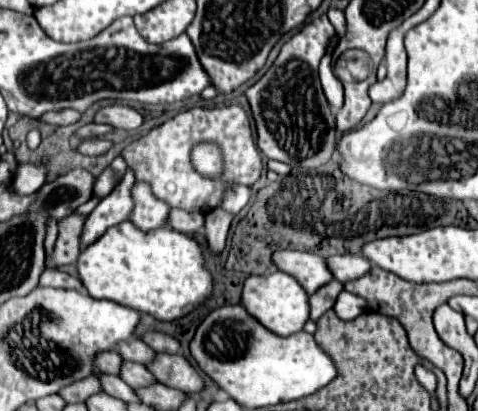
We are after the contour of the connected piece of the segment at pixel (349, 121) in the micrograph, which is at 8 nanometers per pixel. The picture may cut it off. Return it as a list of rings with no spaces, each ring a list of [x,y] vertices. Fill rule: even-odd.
[[[375,72],[369,74],[369,78],[365,78],[363,82],[343,82],[345,86],[345,104],[343,108],[337,112],[337,130],[339,132],[347,132],[351,128],[355,128],[363,116],[367,114],[369,106],[371,106],[371,98],[367,94],[367,88],[375,82]]]

